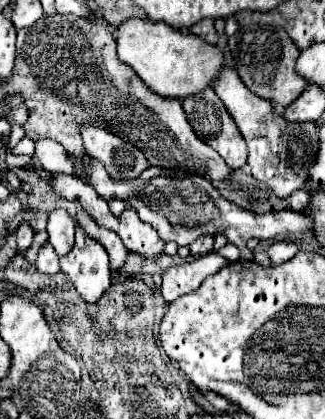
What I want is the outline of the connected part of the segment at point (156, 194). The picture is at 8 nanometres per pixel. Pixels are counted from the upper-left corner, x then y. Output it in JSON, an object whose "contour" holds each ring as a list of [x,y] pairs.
{"contour":[[[84,155],[80,161],[74,157],[68,157],[72,165],[78,169],[86,165],[86,177],[82,179],[84,183],[92,185],[96,193],[104,201],[120,199],[126,203],[126,207],[136,209],[140,219],[144,223],[150,223],[158,235],[164,241],[174,241],[178,247],[190,245],[194,239],[198,239],[204,233],[222,233],[228,237],[230,243],[236,243],[238,247],[244,247],[244,241],[250,237],[258,239],[268,239],[276,235],[290,235],[290,233],[302,233],[308,227],[308,219],[304,219],[302,213],[294,211],[278,211],[278,213],[266,213],[266,215],[254,215],[248,213],[246,209],[240,209],[228,199],[222,199],[218,189],[212,185],[212,181],[200,177],[200,175],[190,175],[174,169],[160,169],[160,167],[148,167],[136,181],[112,181],[108,177],[108,171],[98,165],[98,161],[92,161],[92,157]]]}

